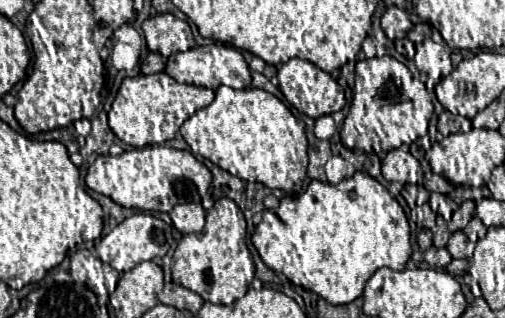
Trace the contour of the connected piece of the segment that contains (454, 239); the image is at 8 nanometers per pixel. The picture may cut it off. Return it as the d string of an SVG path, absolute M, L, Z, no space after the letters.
M453 232L451 238L449 238L449 244L447 244L447 250L454 259L461 259L472 257L475 244L467 240L467 236L463 232Z

